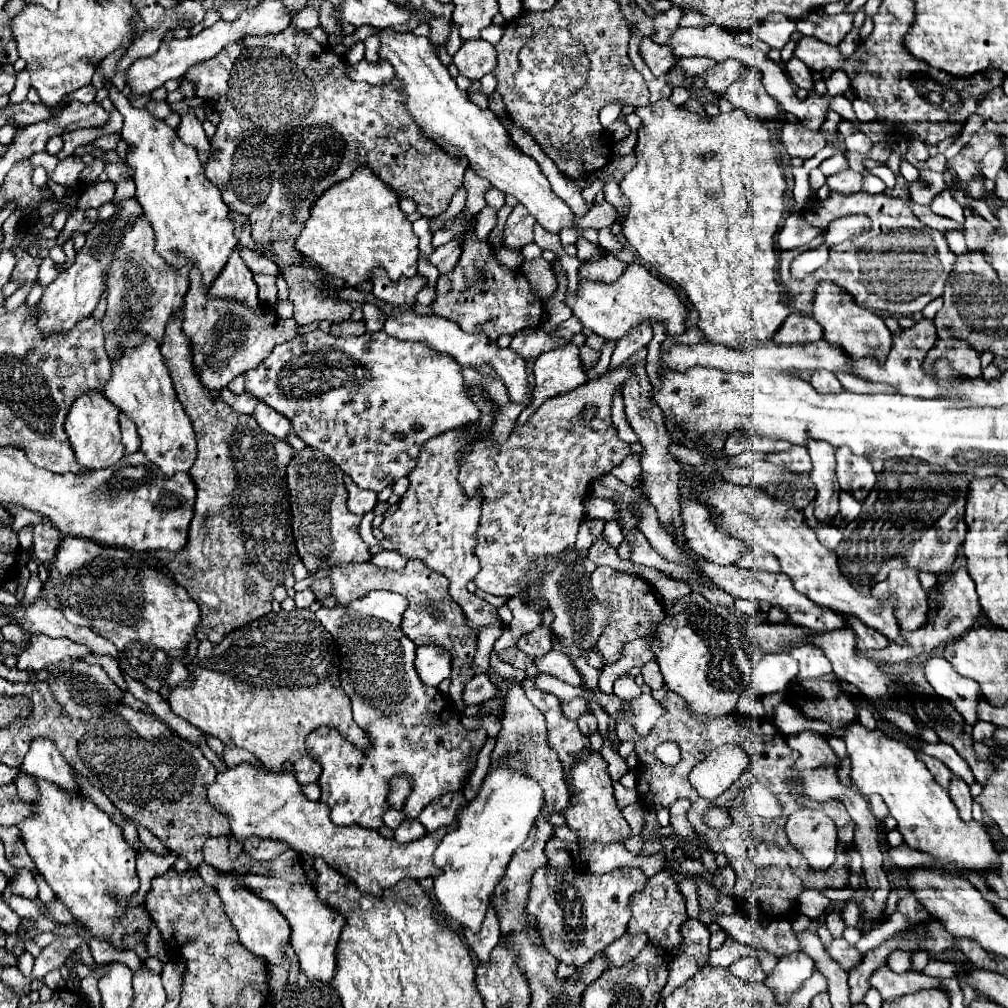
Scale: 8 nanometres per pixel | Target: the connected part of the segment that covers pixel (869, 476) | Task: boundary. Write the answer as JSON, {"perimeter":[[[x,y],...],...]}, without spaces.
{"perimeter":[[[845,446],[836,450],[835,457],[835,472],[842,490],[862,502],[876,484],[876,474],[870,461],[866,457],[852,454]]]}

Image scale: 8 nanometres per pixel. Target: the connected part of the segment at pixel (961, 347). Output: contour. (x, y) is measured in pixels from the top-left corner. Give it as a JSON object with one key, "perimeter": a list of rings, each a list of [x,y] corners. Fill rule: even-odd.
{"perimeter":[[[938,338],[934,350],[930,350],[926,358],[926,370],[936,362],[936,358],[948,358],[958,374],[964,378],[982,376],[980,370],[980,354],[962,338]]]}

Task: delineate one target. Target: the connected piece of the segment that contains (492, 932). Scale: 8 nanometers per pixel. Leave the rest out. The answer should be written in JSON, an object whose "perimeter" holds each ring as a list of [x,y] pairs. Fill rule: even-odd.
{"perimeter":[[[490,906],[488,916],[482,922],[482,930],[476,934],[470,934],[470,930],[464,932],[468,946],[474,950],[474,954],[478,956],[480,962],[488,962],[490,952],[496,948],[496,944],[500,942],[500,926],[498,926],[498,918],[494,914],[494,908]]]}

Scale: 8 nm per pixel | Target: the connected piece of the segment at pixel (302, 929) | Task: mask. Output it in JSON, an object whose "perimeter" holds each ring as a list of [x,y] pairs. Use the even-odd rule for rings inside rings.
{"perimeter":[[[234,874],[242,884],[254,890],[258,896],[274,902],[282,916],[288,920],[290,926],[290,946],[294,948],[300,968],[310,974],[310,978],[318,980],[332,980],[336,972],[336,946],[340,940],[340,932],[346,924],[346,918],[330,908],[324,900],[318,898],[312,884],[292,884],[286,880],[270,878],[270,876],[252,876],[252,874]]]}

